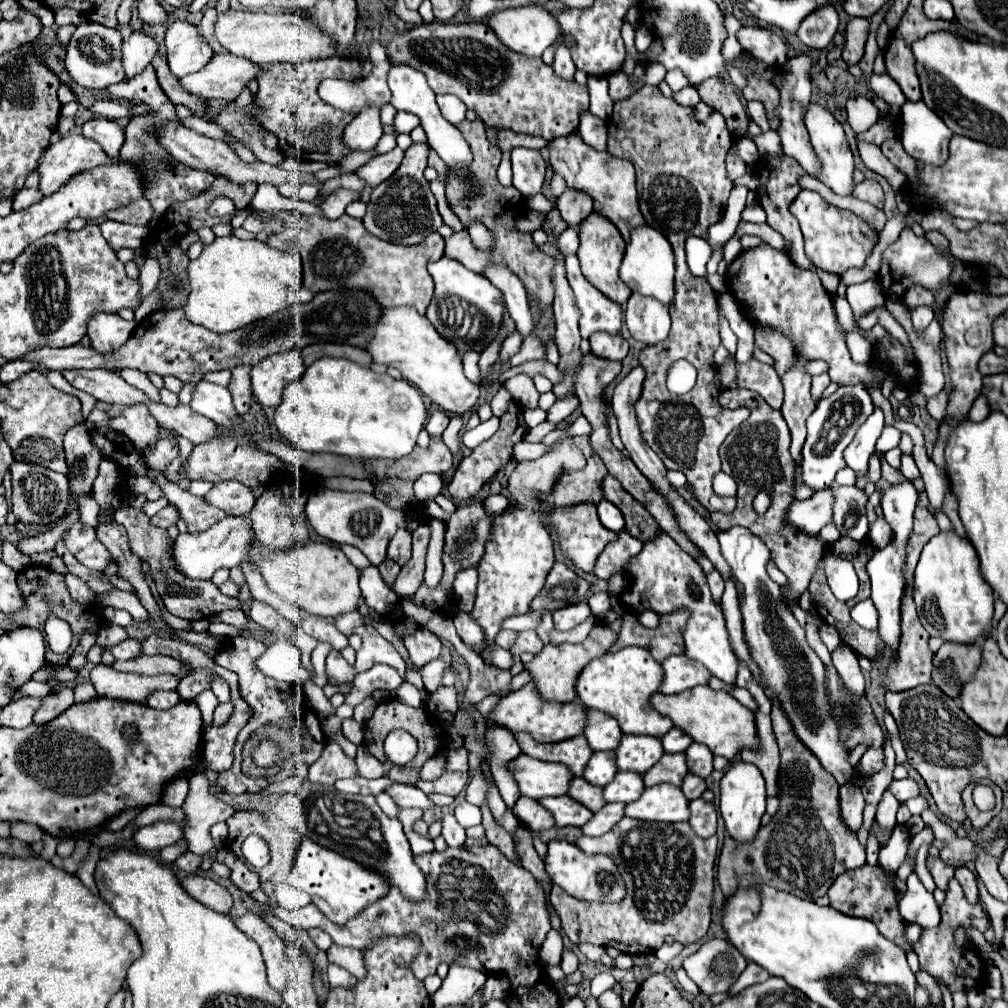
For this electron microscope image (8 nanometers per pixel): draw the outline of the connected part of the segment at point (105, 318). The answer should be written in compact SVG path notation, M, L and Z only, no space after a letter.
M98 314L88 324L88 336L92 342L92 348L102 354L114 354L118 352L134 334L136 322L126 322L118 314Z

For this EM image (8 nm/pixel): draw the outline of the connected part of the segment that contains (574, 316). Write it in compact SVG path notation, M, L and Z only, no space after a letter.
M554 258L552 268L552 282L554 282L554 318L556 318L556 332L554 342L560 352L560 364L558 368L564 374L564 382L560 386L554 386L552 392L556 398L564 398L574 394L574 364L582 356L580 352L580 332L578 332L578 306L574 300L574 294L570 290L570 284L566 280L564 270L564 258Z

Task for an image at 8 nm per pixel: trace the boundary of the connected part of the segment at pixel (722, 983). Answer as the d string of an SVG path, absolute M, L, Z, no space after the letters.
M708 940L684 960L682 968L696 982L700 994L710 998L712 994L730 990L738 974L746 968L746 958L740 962L726 940Z

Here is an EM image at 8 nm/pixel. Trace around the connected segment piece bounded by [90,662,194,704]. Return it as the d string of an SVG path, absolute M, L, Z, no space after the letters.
M182 662L180 674L160 674L160 676L138 676L138 674L126 674L116 672L110 666L98 664L92 672L92 684L98 692L98 696L126 700L126 702L146 702L146 696L154 690L176 690L178 682L186 678L190 672L194 672L192 664Z

